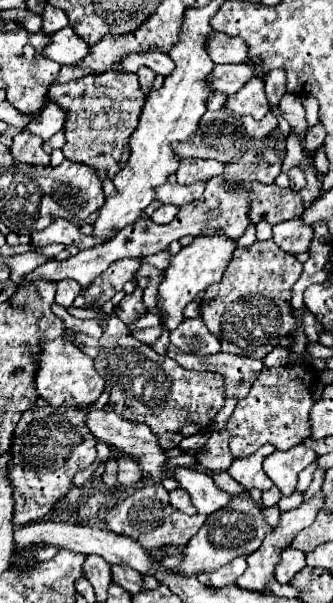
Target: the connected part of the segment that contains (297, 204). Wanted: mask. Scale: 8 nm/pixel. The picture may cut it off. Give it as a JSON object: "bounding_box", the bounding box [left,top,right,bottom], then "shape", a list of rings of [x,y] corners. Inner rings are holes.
{"bounding_box":[247,183,303,225],"shape":[[[247,183],[247,187],[253,189],[253,201],[249,209],[249,217],[253,223],[269,221],[271,225],[277,225],[281,221],[289,221],[301,215],[303,201],[297,191],[291,187],[283,189],[277,185],[261,185],[261,183]]]}

